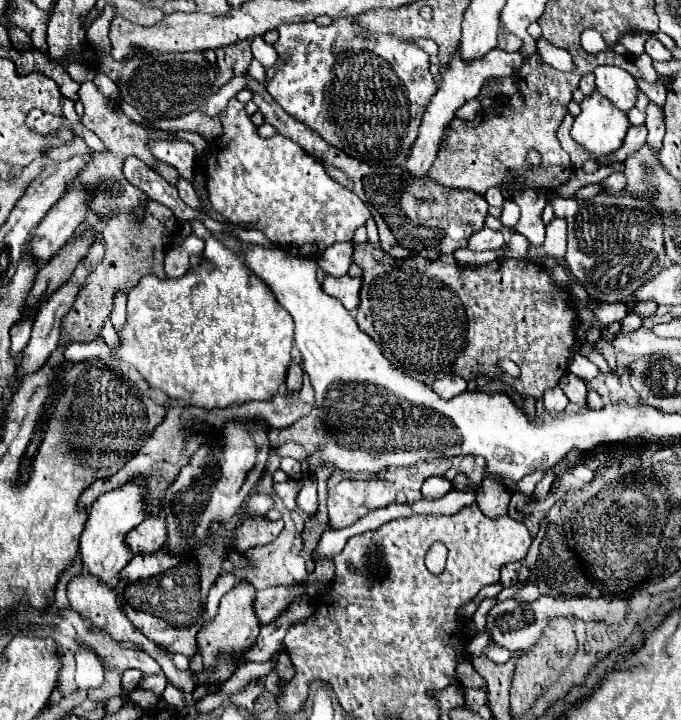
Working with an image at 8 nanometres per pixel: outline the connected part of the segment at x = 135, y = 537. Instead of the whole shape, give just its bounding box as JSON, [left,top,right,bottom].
[128,514,168,554]

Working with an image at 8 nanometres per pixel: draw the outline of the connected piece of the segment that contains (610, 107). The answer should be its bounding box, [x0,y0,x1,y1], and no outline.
[572,90,628,156]

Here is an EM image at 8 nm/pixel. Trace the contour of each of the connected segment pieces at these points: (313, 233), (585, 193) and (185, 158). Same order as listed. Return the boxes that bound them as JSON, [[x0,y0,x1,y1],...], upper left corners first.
[[206,98,372,260],[575,184,606,200],[150,140,196,180]]

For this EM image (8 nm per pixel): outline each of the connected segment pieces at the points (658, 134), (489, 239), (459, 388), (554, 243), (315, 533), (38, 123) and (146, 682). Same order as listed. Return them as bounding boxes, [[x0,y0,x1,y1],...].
[[646,102,664,152],[468,228,504,252],[432,374,468,400],[528,218,566,260],[302,482,328,560],[26,110,68,134],[140,672,168,692]]

